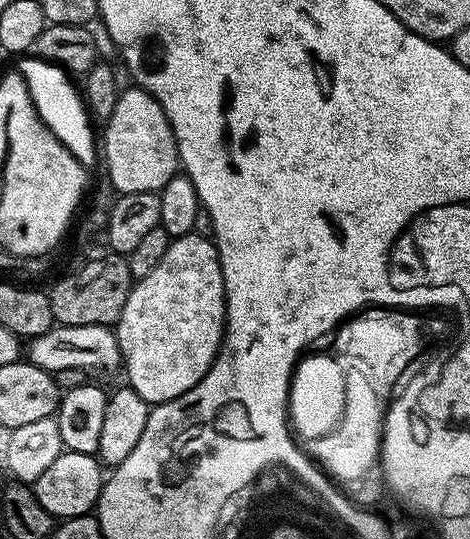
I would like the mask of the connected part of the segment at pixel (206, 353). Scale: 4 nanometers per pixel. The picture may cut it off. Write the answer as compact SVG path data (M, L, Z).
M198 234L174 237L169 250L165 250L165 258L161 258L160 264L150 274L145 274L145 278L134 281L129 298L125 302L125 310L121 310L121 318L117 325L117 335L119 337L119 349L123 355L122 367L125 369L125 372L127 368L126 383L134 392L141 394L141 398L149 406L176 400L181 394L193 390L193 386L197 386L197 382L201 382L201 378L205 378L205 374L211 369L211 363L215 361L215 355L219 353L219 345L223 342L223 329L226 323L227 295L223 289L223 271L219 261L219 249L215 247L208 237Z

